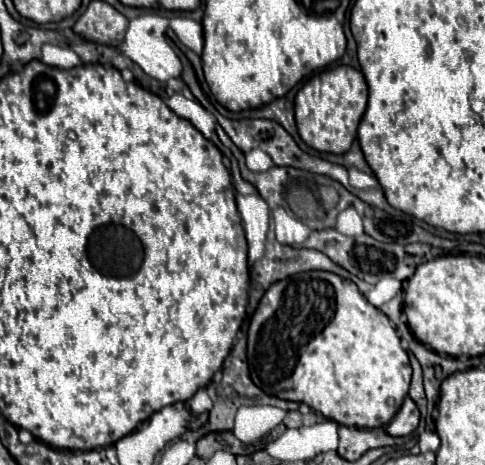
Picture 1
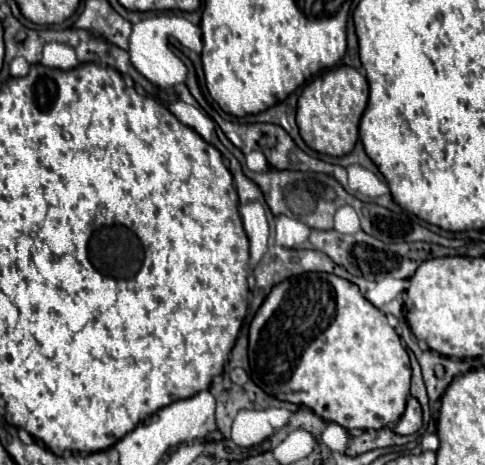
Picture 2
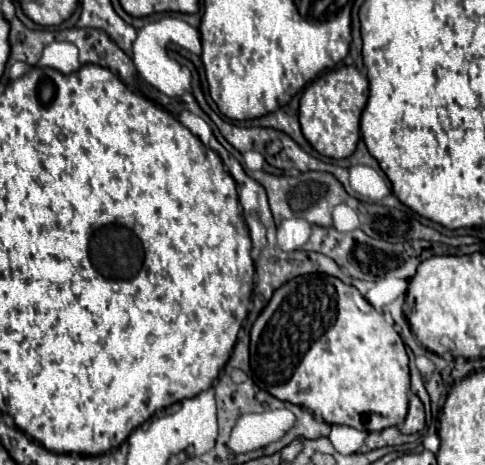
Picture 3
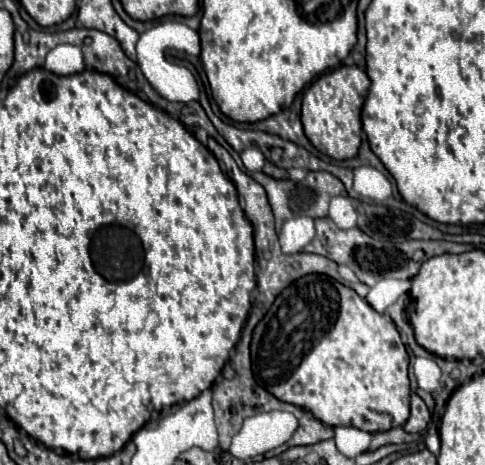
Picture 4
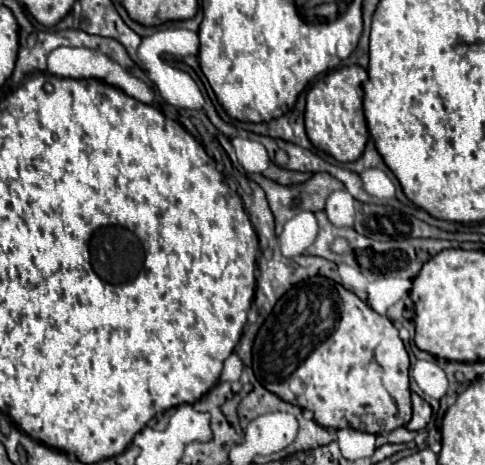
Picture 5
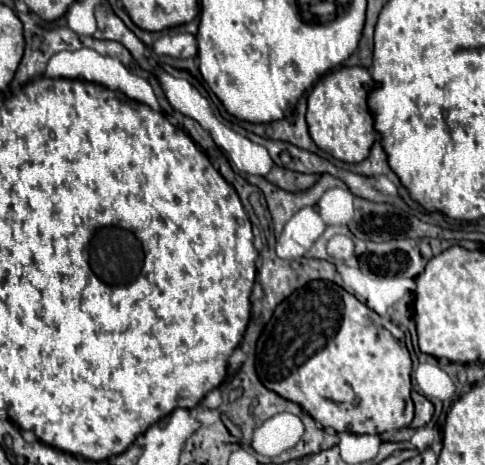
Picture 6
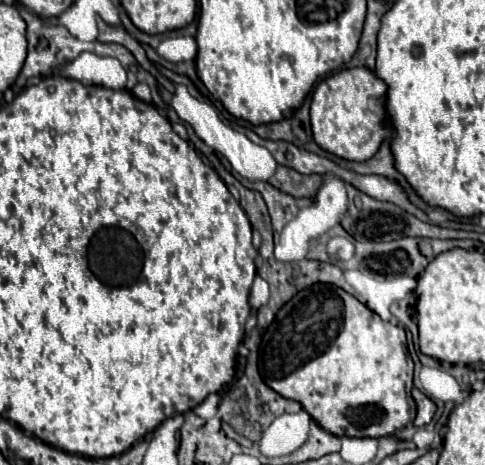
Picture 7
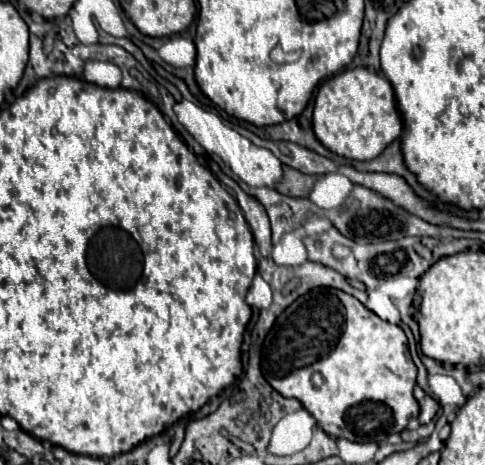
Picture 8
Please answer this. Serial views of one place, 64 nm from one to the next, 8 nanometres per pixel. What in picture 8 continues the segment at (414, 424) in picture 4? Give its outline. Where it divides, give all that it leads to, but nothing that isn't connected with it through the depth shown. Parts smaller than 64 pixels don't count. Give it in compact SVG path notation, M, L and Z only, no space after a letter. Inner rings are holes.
M416 386L414 388L414 398L418 400L418 404L420 404L420 416L418 416L418 422L420 424L428 424L434 416L436 416L436 412L438 412L438 402L432 398L432 396L428 396L420 386Z

